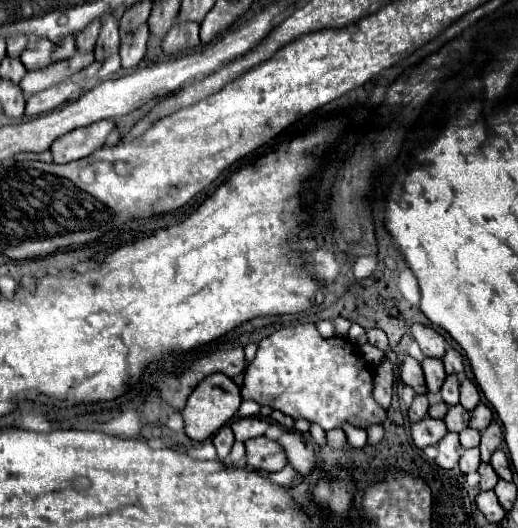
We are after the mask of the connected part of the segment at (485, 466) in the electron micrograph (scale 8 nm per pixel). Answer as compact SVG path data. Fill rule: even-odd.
M482 463L480 469L478 469L478 473L480 473L480 477L482 477L482 481L480 481L482 491L488 491L488 489L494 489L494 487L496 487L498 475L496 475L496 471L492 469L490 463Z

